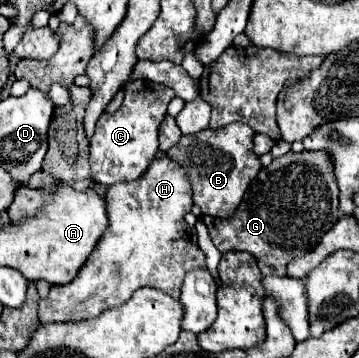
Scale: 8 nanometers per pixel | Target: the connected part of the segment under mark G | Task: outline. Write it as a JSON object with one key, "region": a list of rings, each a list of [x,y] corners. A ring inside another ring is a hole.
{"region":[[[287,152],[257,174],[233,218],[219,220],[203,216],[201,220],[209,228],[209,236],[219,252],[245,250],[257,258],[263,276],[287,276],[287,264],[311,252],[321,236],[335,224],[339,208],[337,196],[339,188],[333,176],[333,164],[329,164],[325,152]]]}

